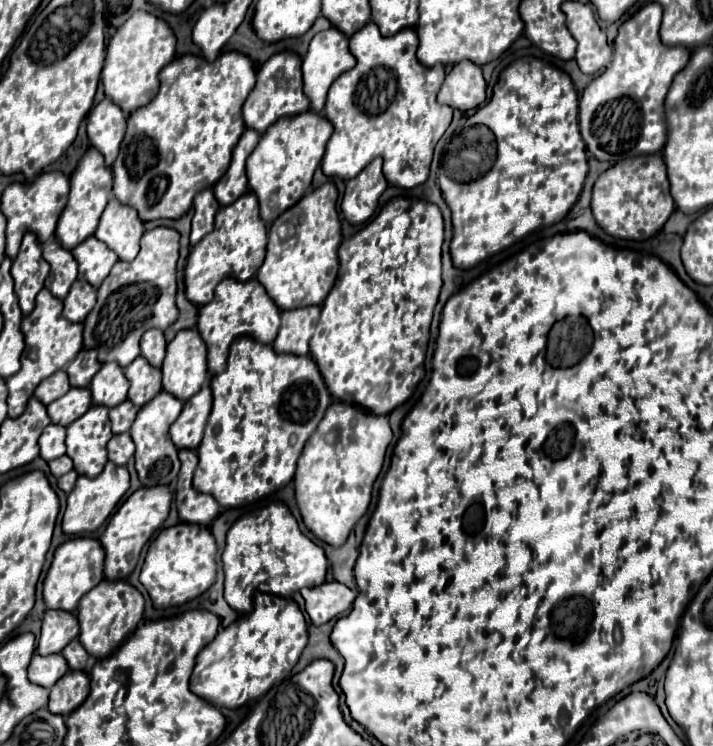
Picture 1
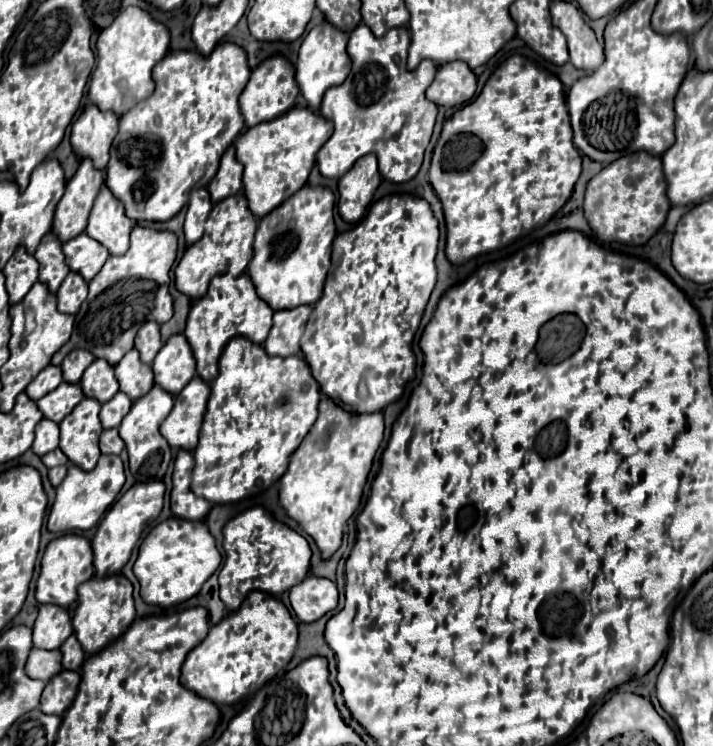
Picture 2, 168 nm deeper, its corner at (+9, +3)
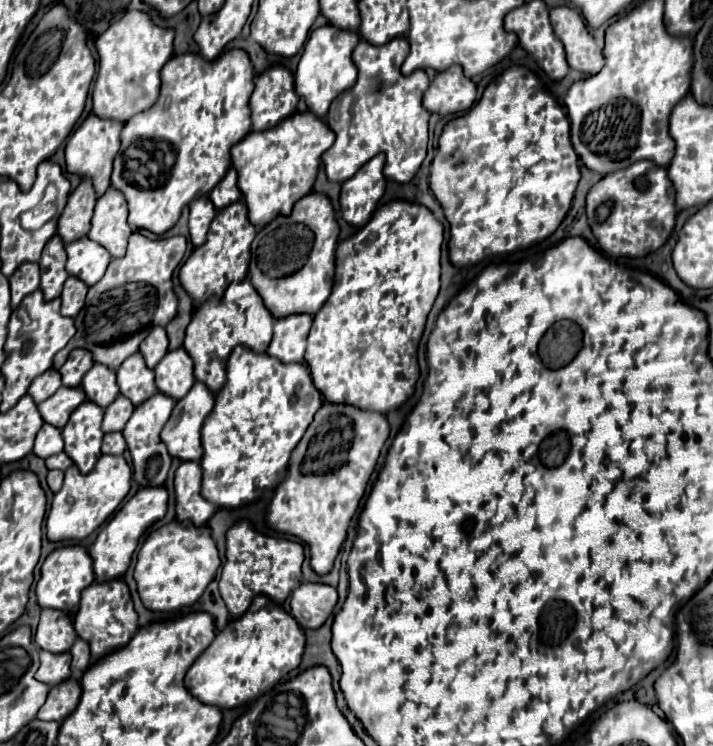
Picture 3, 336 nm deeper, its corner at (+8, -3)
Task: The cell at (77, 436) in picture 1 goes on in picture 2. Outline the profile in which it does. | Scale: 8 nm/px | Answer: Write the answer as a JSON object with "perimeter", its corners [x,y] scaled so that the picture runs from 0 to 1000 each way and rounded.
{"perimeter":[[[119,532],[97,559],[91,559],[86,572],[83,602],[97,613],[97,618],[119,631],[128,631],[139,615],[139,583],[144,578],[139,564],[142,540],[136,535]]]}

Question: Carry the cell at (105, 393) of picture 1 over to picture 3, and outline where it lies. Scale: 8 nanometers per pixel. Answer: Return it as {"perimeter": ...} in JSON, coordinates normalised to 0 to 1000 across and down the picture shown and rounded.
{"perimeter":[[[132,487],[132,492],[118,503],[115,521],[121,532],[140,546],[151,546],[168,527],[163,500],[140,487]]]}

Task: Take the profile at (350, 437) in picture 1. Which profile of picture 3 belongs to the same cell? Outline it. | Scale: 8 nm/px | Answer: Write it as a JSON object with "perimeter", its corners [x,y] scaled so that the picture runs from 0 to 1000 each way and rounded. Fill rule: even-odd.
{"perimeter":[[[454,540],[440,556],[424,594],[415,599],[415,607],[404,623],[404,637],[390,650],[379,674],[376,701],[381,709],[415,717],[435,731],[435,757],[446,771],[457,771],[468,757],[544,580],[547,572],[539,556]],[[421,631],[454,637],[424,637]]]}

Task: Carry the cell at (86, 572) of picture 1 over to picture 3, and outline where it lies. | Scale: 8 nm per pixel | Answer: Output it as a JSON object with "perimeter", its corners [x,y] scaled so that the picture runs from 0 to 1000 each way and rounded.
{"perimeter":[[[95,731],[76,736],[62,757],[59,757],[59,773],[50,784],[50,800],[56,814],[84,816],[84,819],[101,819],[112,808],[112,795],[118,787],[123,787],[132,779],[132,763],[129,749],[123,739],[115,731]]]}

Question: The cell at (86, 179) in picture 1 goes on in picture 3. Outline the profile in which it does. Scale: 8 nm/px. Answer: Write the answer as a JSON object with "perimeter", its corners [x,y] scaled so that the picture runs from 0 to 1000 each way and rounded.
{"perimeter":[[[115,240],[115,245],[98,259],[87,288],[81,291],[81,315],[93,328],[123,315],[132,272],[132,248],[126,240]]]}

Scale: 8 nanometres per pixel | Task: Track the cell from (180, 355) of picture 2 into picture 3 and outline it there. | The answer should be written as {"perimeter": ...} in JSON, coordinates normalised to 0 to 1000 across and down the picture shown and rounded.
{"perimeter":[[[258,465],[236,471],[230,481],[216,492],[216,500],[219,500],[219,519],[247,538],[255,535],[272,516],[269,481]]]}

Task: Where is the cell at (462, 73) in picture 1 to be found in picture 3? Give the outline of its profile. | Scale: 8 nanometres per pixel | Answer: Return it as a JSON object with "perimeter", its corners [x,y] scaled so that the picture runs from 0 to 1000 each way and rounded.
{"perimeter":[[[637,87],[626,95],[617,95],[595,125],[592,141],[603,151],[628,154],[656,149],[668,135],[668,114],[651,103],[648,90]]]}

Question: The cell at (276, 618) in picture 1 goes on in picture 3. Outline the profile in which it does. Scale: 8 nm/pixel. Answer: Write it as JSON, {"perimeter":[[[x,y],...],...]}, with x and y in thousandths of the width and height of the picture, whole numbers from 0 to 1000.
{"perimeter":[[[356,800],[348,819],[325,830],[295,862],[295,867],[272,886],[261,902],[261,924],[283,942],[309,950],[325,950],[359,937],[384,921],[396,905],[415,897],[426,873],[426,846],[410,824],[404,824],[381,803]]]}

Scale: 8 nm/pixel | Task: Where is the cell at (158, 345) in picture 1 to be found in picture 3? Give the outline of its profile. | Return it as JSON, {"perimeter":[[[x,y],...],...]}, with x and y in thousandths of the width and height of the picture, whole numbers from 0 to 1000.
{"perimeter":[[[213,438],[210,446],[208,446],[208,452],[196,462],[196,473],[199,473],[205,489],[210,495],[216,495],[222,489],[222,484],[233,476],[233,471],[236,471],[233,444],[227,438]]]}

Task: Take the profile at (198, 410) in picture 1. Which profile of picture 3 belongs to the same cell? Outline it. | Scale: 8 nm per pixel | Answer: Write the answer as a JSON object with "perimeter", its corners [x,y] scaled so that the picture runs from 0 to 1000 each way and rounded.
{"perimeter":[[[278,511],[264,524],[264,529],[247,540],[236,567],[224,580],[224,588],[233,594],[241,613],[250,613],[255,618],[281,618],[281,575],[297,546],[300,527]]]}

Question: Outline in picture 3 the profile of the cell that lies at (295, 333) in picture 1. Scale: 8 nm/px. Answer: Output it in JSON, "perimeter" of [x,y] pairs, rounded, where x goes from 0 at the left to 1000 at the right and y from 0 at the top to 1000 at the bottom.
{"perimeter":[[[404,422],[398,428],[387,428],[376,473],[396,487],[421,487],[426,481],[435,436],[438,422]]]}

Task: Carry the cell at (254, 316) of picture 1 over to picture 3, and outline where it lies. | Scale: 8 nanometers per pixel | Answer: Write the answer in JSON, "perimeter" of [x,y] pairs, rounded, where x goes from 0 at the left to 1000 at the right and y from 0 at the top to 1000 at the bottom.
{"perimeter":[[[348,374],[323,379],[311,398],[295,398],[269,422],[261,441],[258,468],[272,484],[272,505],[286,513],[297,527],[306,527],[317,511],[317,481],[331,462],[342,462],[359,473],[370,473],[381,454],[384,425],[370,412],[367,398],[359,393]]]}

